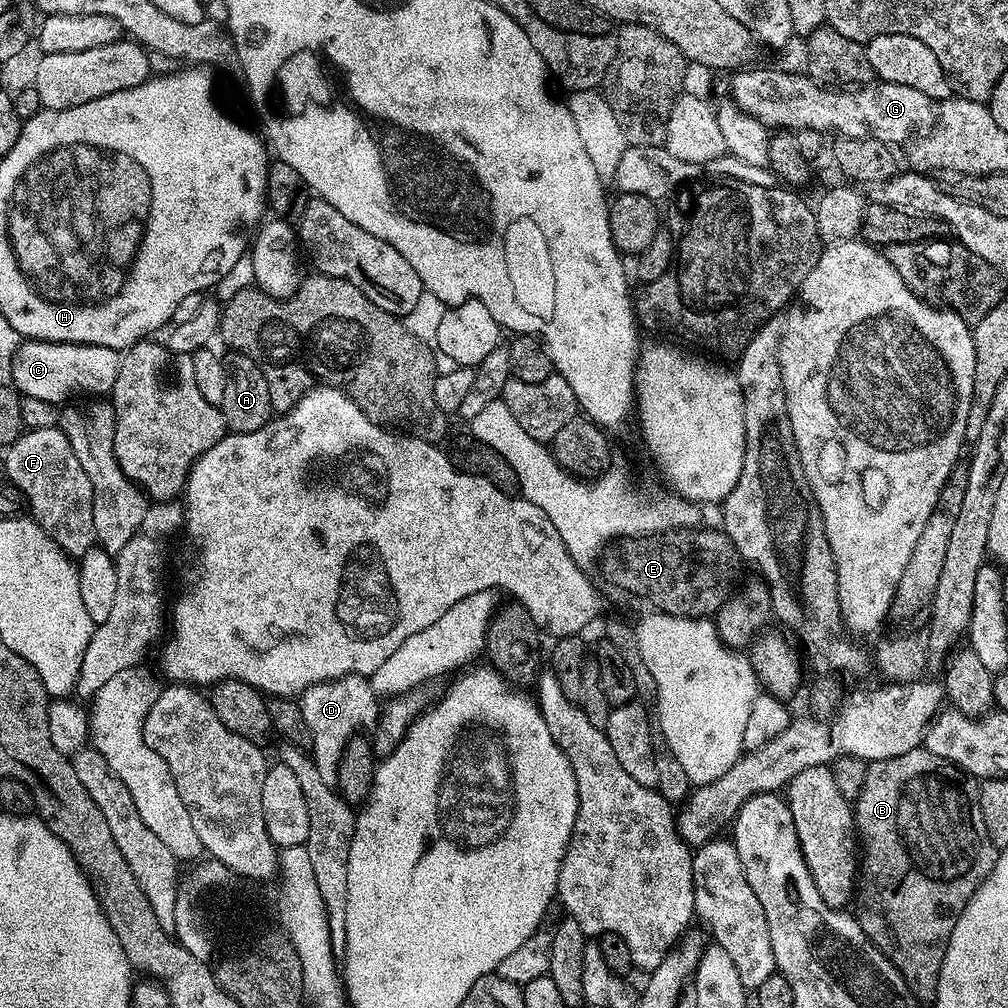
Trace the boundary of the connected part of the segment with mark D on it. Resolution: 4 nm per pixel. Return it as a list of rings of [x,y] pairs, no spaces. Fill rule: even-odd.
[[[344,676],[340,680],[327,680],[301,692],[298,703],[302,718],[306,718],[306,726],[310,726],[310,755],[318,766],[318,774],[322,774],[323,780],[328,784],[335,785],[338,758],[346,742],[361,730],[372,730],[376,727],[378,697],[372,688],[372,681],[367,676]]]

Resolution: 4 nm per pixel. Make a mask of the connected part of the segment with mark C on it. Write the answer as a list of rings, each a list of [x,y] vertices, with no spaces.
[[[42,340],[21,341],[14,354],[11,385],[23,397],[39,398],[51,404],[67,403],[72,396],[104,396],[111,393],[121,366],[119,349],[84,343],[52,344]]]

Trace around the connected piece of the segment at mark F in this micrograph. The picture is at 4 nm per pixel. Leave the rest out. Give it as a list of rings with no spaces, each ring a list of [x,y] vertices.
[[[42,427],[27,429],[12,444],[8,445],[3,453],[5,476],[9,483],[15,485],[21,497],[32,510],[31,519],[63,552],[69,557],[79,558],[85,551],[96,544],[94,530],[93,488],[90,479],[84,472],[70,446],[65,432],[60,427]]]

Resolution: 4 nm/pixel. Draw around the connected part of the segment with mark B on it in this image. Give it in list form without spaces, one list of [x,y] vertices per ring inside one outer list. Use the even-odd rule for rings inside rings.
[[[922,746],[910,750],[906,754],[898,754],[898,758],[874,760],[869,763],[866,770],[866,782],[862,782],[862,794],[858,794],[858,798],[854,801],[854,815],[858,844],[862,849],[862,855],[858,860],[858,895],[854,900],[854,904],[857,904],[857,908],[854,908],[855,915],[873,946],[902,974],[908,991],[921,1002],[931,1002],[936,999],[942,958],[946,958],[946,946],[950,942],[950,934],[954,934],[954,926],[958,922],[962,910],[970,902],[970,898],[975,892],[980,889],[980,883],[990,875],[996,865],[998,845],[990,838],[990,834],[986,834],[986,822],[982,822],[980,785],[977,777],[969,776],[955,764],[938,758],[938,754],[930,754]]]

